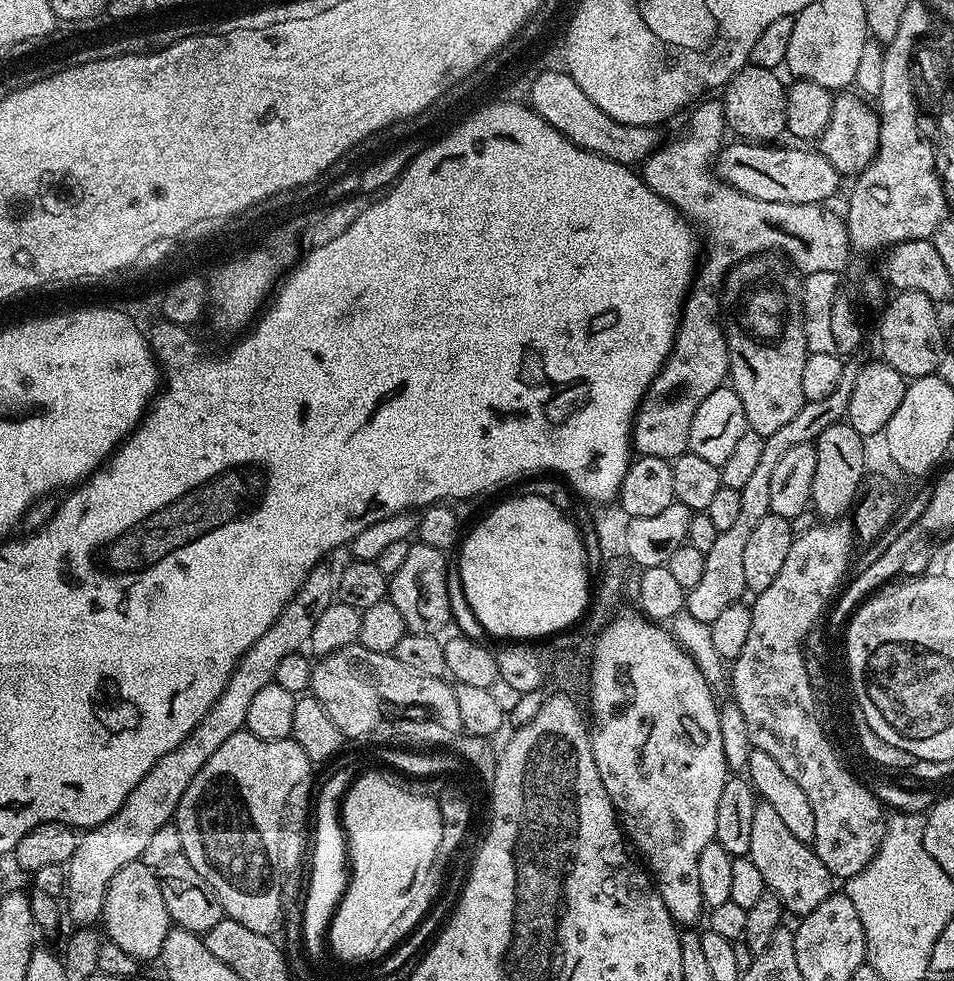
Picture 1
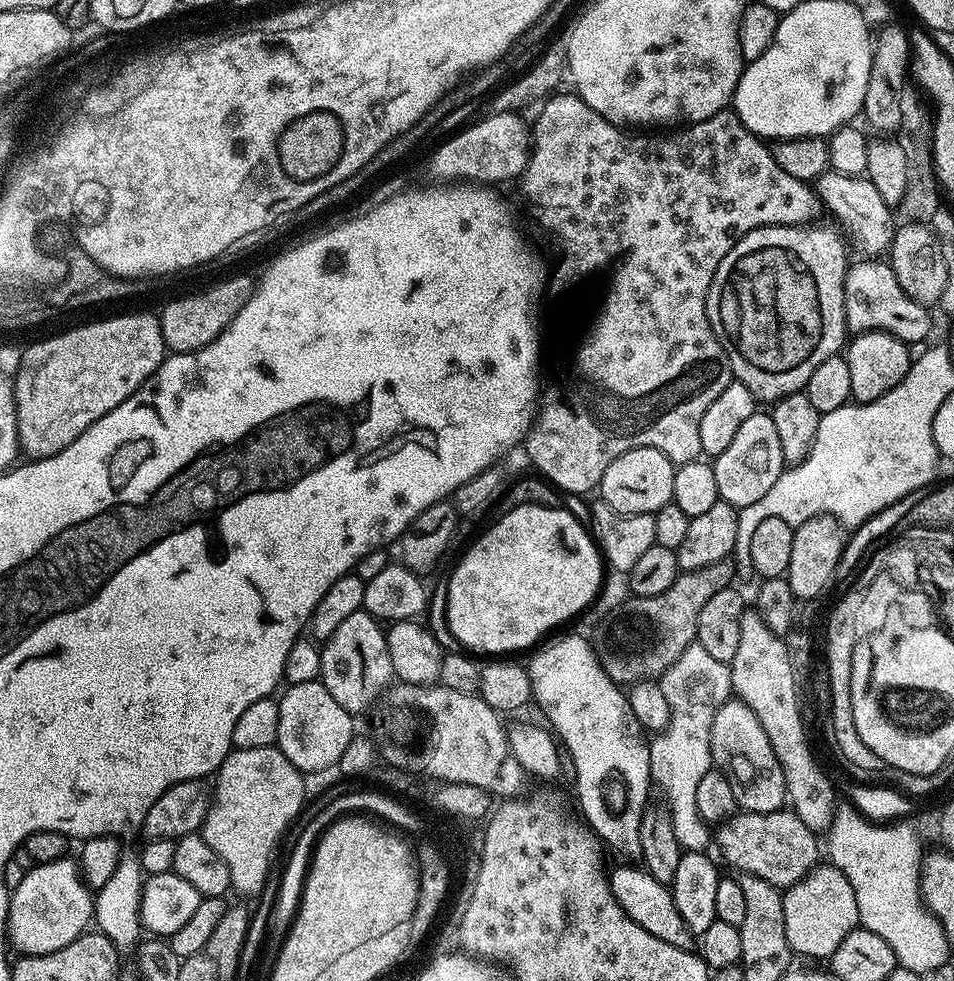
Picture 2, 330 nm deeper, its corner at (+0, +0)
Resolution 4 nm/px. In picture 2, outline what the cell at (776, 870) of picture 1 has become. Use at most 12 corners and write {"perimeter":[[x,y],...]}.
{"perimeter":[[814,868],[783,893],[797,957],[831,958],[860,924],[854,886]]}

